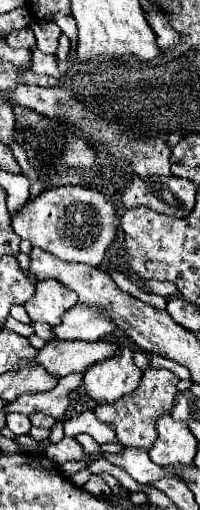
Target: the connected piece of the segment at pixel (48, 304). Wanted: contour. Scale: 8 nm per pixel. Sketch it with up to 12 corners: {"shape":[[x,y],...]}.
{"shape":[[47,278],[25,302],[33,322],[57,326],[77,294]]}

